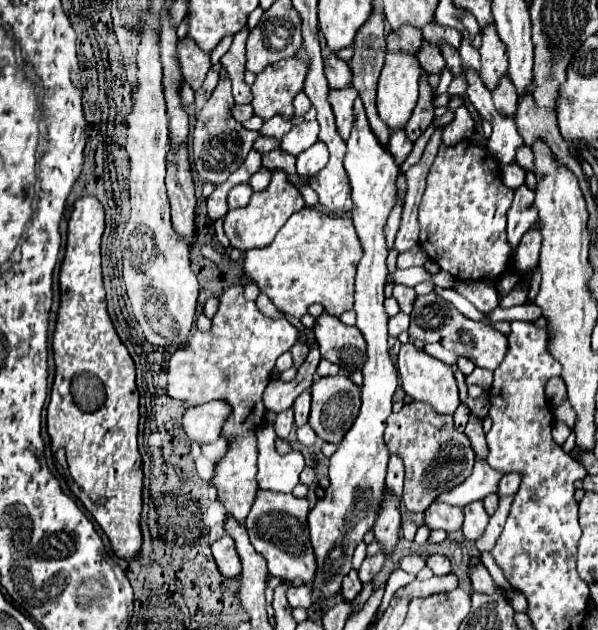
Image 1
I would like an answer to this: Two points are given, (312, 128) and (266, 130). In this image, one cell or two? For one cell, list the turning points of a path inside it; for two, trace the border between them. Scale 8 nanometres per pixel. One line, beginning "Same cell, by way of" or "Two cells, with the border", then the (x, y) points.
Two cells, with the border (280, 142), (281, 139), (292, 129), (293, 123), (295, 121)

